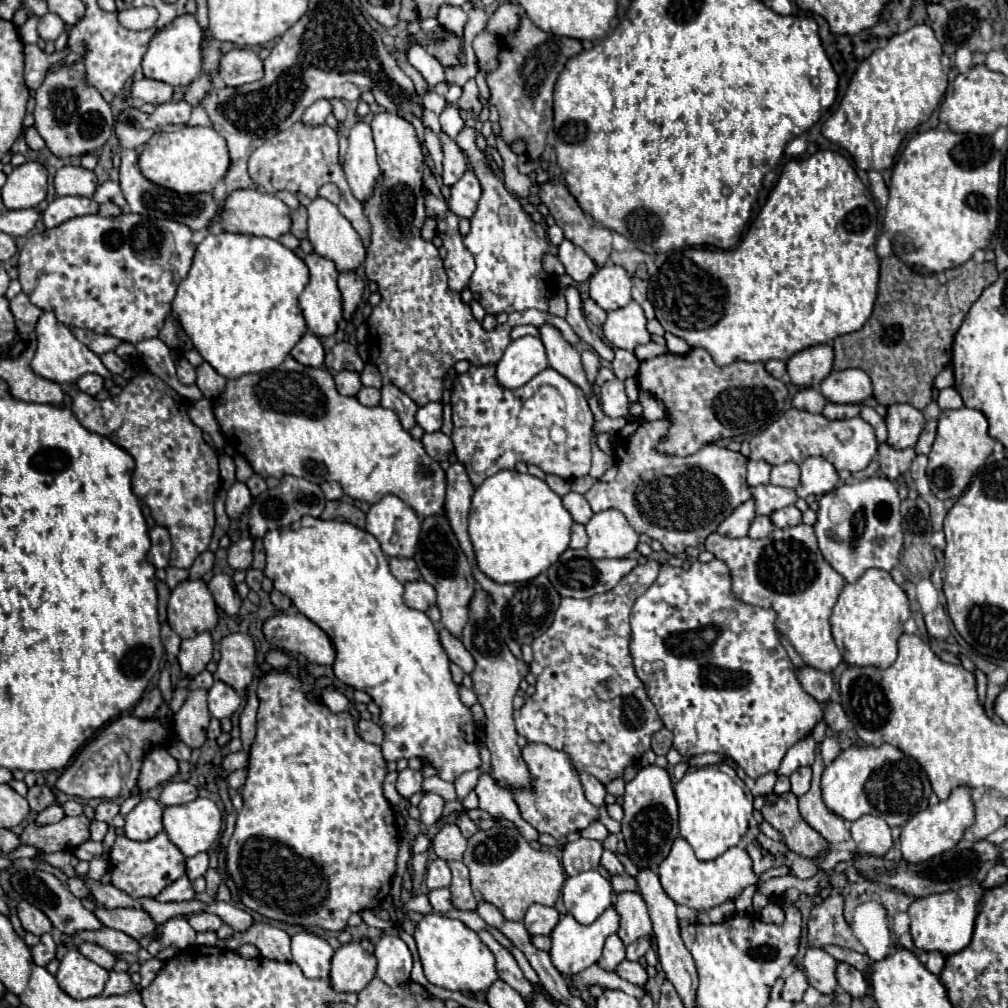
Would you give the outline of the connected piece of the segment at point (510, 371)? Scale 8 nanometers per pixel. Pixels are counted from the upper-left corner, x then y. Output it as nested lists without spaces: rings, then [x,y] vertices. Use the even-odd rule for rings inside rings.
[[[523,336],[513,340],[497,362],[497,380],[501,386],[513,390],[527,384],[547,366],[543,342],[537,336]]]

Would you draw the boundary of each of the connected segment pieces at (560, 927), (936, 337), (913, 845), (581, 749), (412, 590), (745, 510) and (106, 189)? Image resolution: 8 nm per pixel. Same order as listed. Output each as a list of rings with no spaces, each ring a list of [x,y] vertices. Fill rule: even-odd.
[[[611,906],[607,912],[603,912],[603,916],[599,916],[599,920],[595,920],[593,924],[589,926],[581,926],[571,914],[565,914],[559,924],[553,928],[553,932],[549,934],[549,940],[551,940],[551,950],[549,950],[549,956],[551,956],[551,962],[553,966],[557,968],[557,972],[569,982],[571,976],[577,976],[581,974],[585,968],[597,964],[597,960],[601,958],[601,950],[603,950],[603,944],[605,944],[605,938],[609,934],[615,934],[619,928],[619,916],[615,912],[615,908]]]
[[[889,256],[881,260],[881,280],[879,280],[879,296],[875,300],[875,310],[867,324],[851,334],[843,334],[835,338],[835,362],[833,370],[845,368],[861,368],[873,382],[873,398],[883,404],[907,402],[919,410],[933,402],[933,382],[935,376],[951,362],[951,344],[953,336],[959,330],[959,324],[971,304],[981,296],[983,288],[997,280],[999,272],[995,262],[973,262],[961,264],[959,268],[951,268],[937,274],[921,274],[915,268],[907,266],[897,256]]]
[[[967,784],[957,786],[947,800],[941,800],[925,810],[917,812],[903,828],[901,828],[901,852],[903,858],[909,862],[923,862],[939,852],[953,848],[961,838],[963,832],[975,822],[975,804],[971,798],[971,788]]]
[[[649,558],[647,564],[635,566],[609,592],[585,600],[563,598],[555,612],[551,628],[531,644],[533,662],[529,668],[535,674],[537,684],[535,694],[523,704],[523,708],[515,710],[513,714],[517,734],[525,736],[529,742],[543,742],[555,750],[565,752],[579,772],[589,772],[601,784],[609,784],[611,780],[621,778],[623,770],[629,764],[635,764],[651,748],[651,736],[663,728],[663,722],[659,720],[643,682],[635,674],[633,658],[629,652],[631,608],[635,600],[655,582],[659,570],[661,562]]]
[[[415,580],[415,582],[407,582],[405,584],[405,594],[403,600],[409,608],[421,610],[425,612],[429,606],[435,604],[435,588],[423,580]]]
[[[747,500],[747,502],[743,502],[741,506],[737,506],[737,508],[731,512],[731,516],[727,516],[727,518],[719,524],[717,532],[723,534],[723,536],[731,536],[731,538],[747,536],[747,528],[749,528],[749,524],[751,524],[751,520],[753,520],[755,516],[757,516],[755,504],[753,504],[753,500]]]
[[[103,182],[97,190],[95,190],[95,196],[93,196],[97,202],[115,202],[119,208],[125,208],[127,202],[123,198],[123,192],[119,188],[117,182]]]

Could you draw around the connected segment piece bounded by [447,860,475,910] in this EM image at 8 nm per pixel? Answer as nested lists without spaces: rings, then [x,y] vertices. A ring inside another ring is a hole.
[[[449,860],[447,866],[453,872],[453,882],[449,886],[449,890],[453,894],[453,904],[459,910],[465,910],[465,902],[475,902],[475,896],[469,886],[469,870],[463,862],[457,862],[457,860]]]

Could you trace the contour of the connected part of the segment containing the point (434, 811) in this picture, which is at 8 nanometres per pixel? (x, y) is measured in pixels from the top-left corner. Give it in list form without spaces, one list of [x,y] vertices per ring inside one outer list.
[[[423,792],[421,802],[419,802],[421,820],[427,826],[435,824],[441,818],[441,814],[443,814],[443,806],[445,806],[445,800],[439,794],[435,794],[435,792]]]

